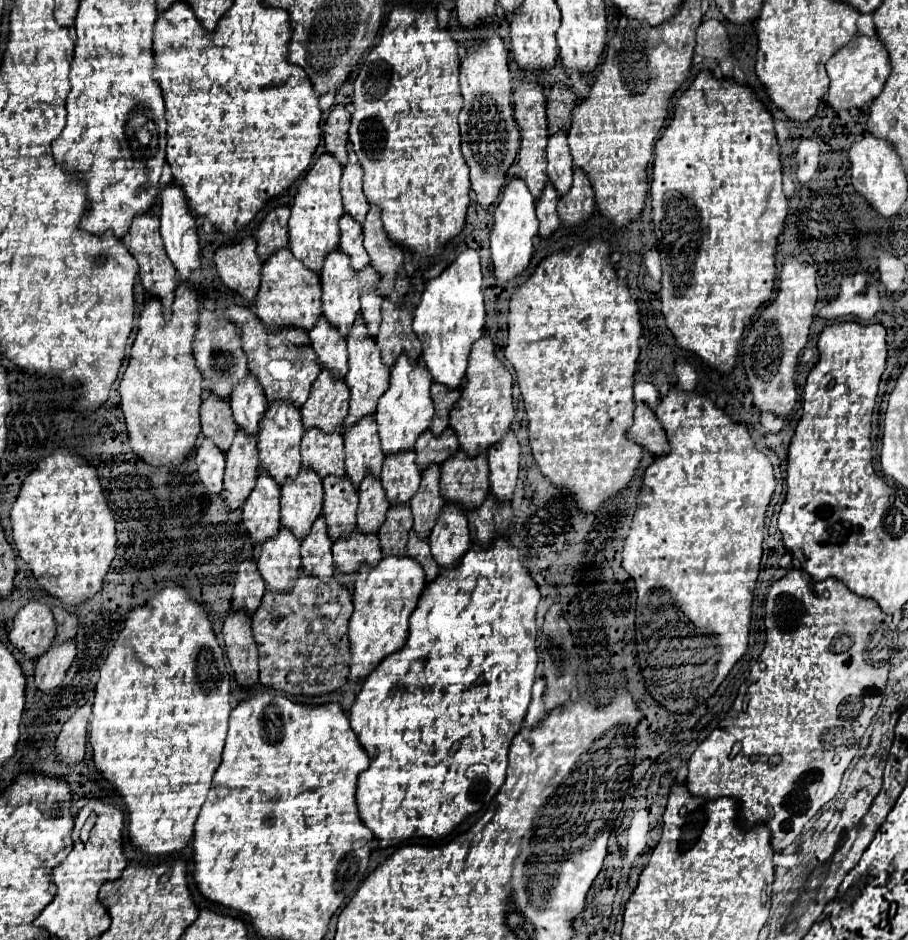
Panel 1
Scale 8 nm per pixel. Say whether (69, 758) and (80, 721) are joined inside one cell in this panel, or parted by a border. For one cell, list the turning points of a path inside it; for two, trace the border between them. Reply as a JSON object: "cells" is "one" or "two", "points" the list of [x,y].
{"cells":"one","points":[[73,740]]}

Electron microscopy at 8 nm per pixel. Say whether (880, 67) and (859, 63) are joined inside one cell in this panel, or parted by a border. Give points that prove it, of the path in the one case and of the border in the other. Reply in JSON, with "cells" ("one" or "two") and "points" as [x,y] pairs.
{"cells":"one","points":[[880,65]]}

